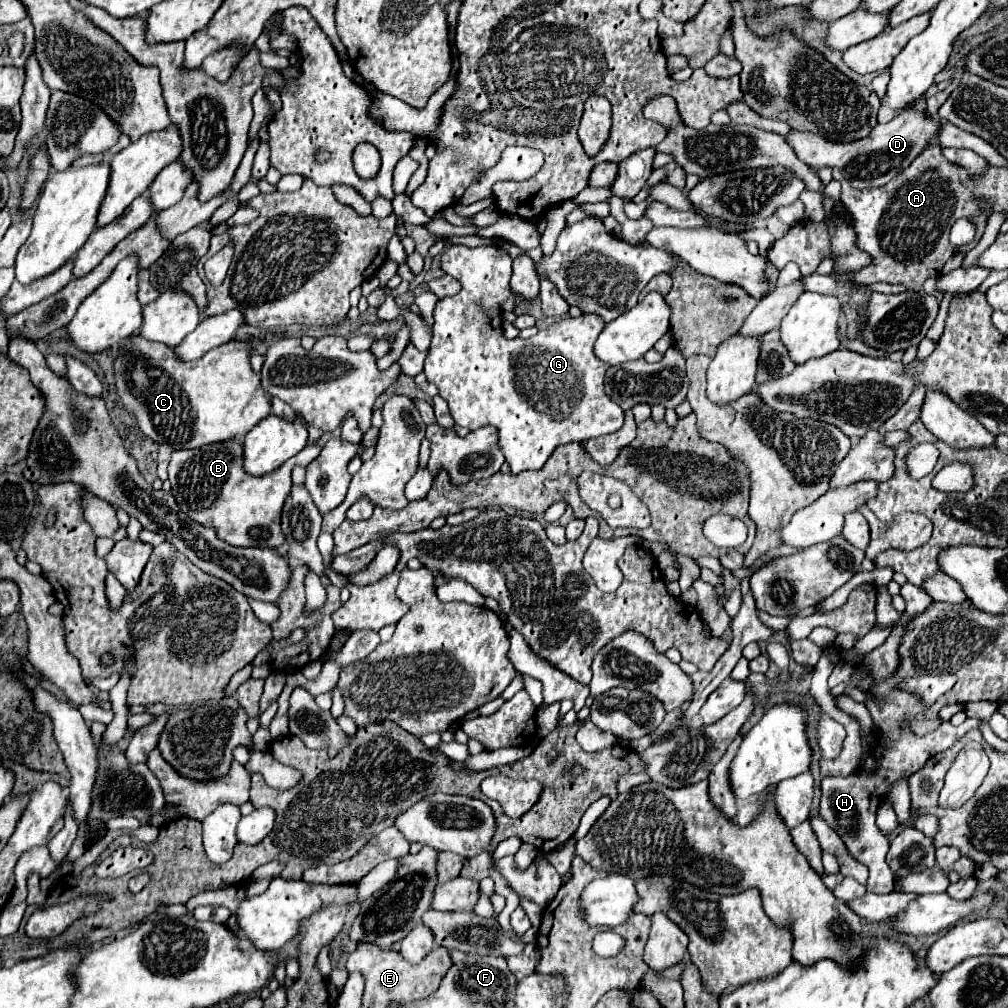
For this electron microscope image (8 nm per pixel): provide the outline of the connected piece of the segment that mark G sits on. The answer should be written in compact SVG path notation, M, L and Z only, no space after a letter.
M452 245L448 247L441 255L441 269L445 274L448 274L454 279L460 281L462 285L462 291L454 297L446 297L446 299L440 299L438 305L434 309L434 325L432 328L433 335L431 344L429 347L429 354L424 362L423 372L430 383L436 385L439 390L439 395L450 405L450 413L456 421L456 425L462 425L462 427L468 427L470 431L482 427L482 425L494 425L498 429L498 435L500 435L500 447L502 447L502 453L512 469L512 475L518 475L522 471L538 471L544 467L544 463L548 461L548 457L554 453L554 449L558 445L566 445L566 443L582 443L586 439L592 439L592 437L600 437L600 435L608 435L608 433L616 433L622 425L624 425L624 411L604 393L604 373L608 369L606 363L600 363L600 359L596 359L596 355L592 353L592 347L594 347L594 341L596 337L600 335L600 331L604 329L604 321L598 317L598 315L582 315L578 319L562 319L554 325L550 325L546 331L540 331L538 335L522 341L522 339L506 339L504 333L502 333L502 317L500 317L500 303L506 301L506 299L516 299L516 295L512 295L510 291L510 265L512 265L512 259L510 255L500 249L500 247L494 247L494 245L486 245L486 247L476 247L476 249L470 249L470 247L464 247L464 245Z

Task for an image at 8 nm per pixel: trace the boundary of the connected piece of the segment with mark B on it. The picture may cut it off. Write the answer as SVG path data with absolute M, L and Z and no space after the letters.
M230 439L228 443L212 443L208 447L200 447L200 449L192 449L192 451L174 451L170 465L168 465L168 475L170 475L170 483L172 483L172 493L176 497L178 507L196 523L200 523L202 527L214 529L218 539L224 539L226 543L234 545L234 547L270 547L270 549L278 549L284 543L284 535L280 531L280 511L284 505L284 499L288 497L288 491L292 487L292 467L294 465L308 465L312 463L318 455L320 455L320 447L304 447L298 455L294 455L292 459L288 459L288 463L284 463L284 467L272 471L272 475L262 475L262 477L252 477L252 475L244 475L244 467L240 467L242 463L242 455L240 455L240 447L242 443L236 439Z

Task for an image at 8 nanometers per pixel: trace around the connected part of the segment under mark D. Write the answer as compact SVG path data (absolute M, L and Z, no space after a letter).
M908 109L896 115L886 125L876 125L866 139L856 143L828 143L820 135L812 131L796 131L790 129L786 141L798 155L798 159L814 169L818 167L838 167L848 183L856 189L866 187L880 187L894 179L900 171L904 171L928 145L936 143L936 135L942 127L942 121L932 119L926 115L924 109Z

